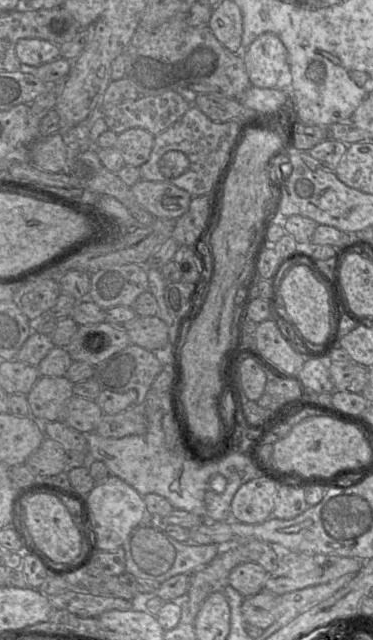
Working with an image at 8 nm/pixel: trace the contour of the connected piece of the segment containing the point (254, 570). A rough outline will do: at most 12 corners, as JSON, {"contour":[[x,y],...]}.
{"contour":[[243,562],[229,574],[228,584],[243,598],[264,589],[268,572]]}

